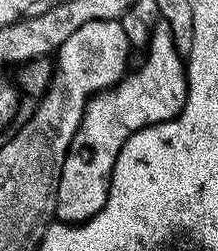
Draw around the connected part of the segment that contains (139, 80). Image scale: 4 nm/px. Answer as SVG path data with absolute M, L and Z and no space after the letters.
M159 23L155 28L150 39L150 47L145 49L144 56L146 56L146 61L135 72L134 69L127 71L114 87L98 93L86 103L82 121L72 138L72 146L64 158L64 170L60 174L56 209L59 221L67 224L81 224L96 215L106 204L110 193L112 170L116 166L116 158L120 154L124 142L128 142L128 138L132 134L136 134L148 126L178 116L180 110L186 105L186 64L184 57L176 50L176 42L166 24Z

